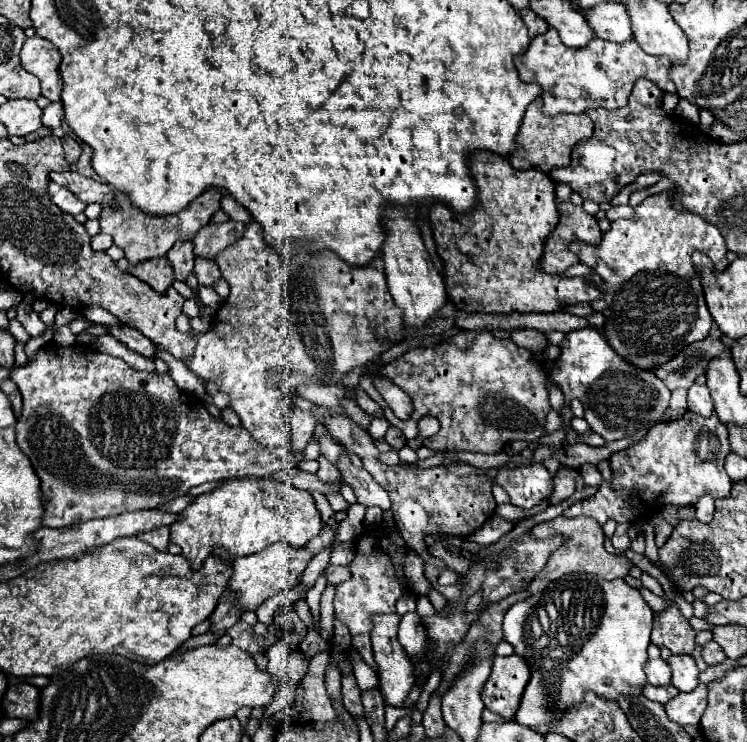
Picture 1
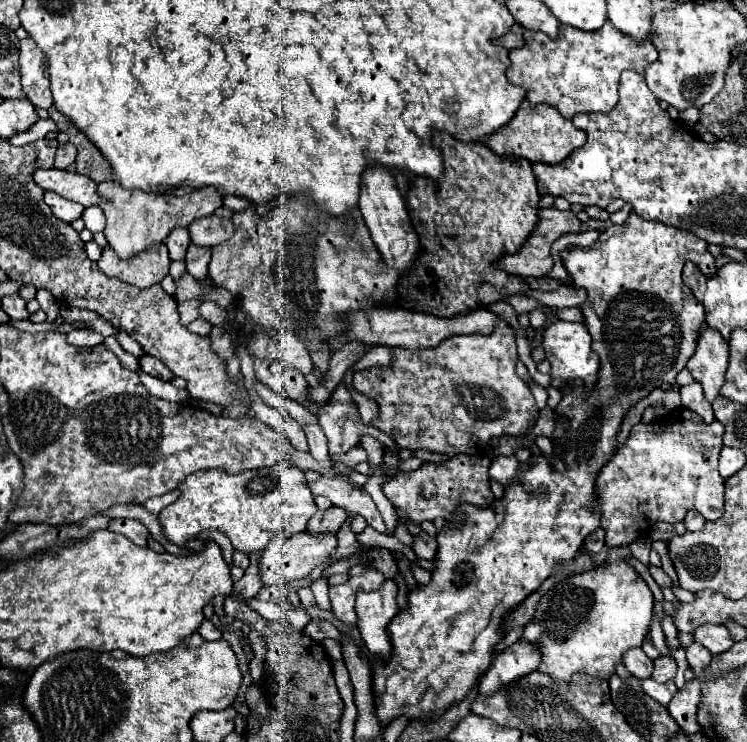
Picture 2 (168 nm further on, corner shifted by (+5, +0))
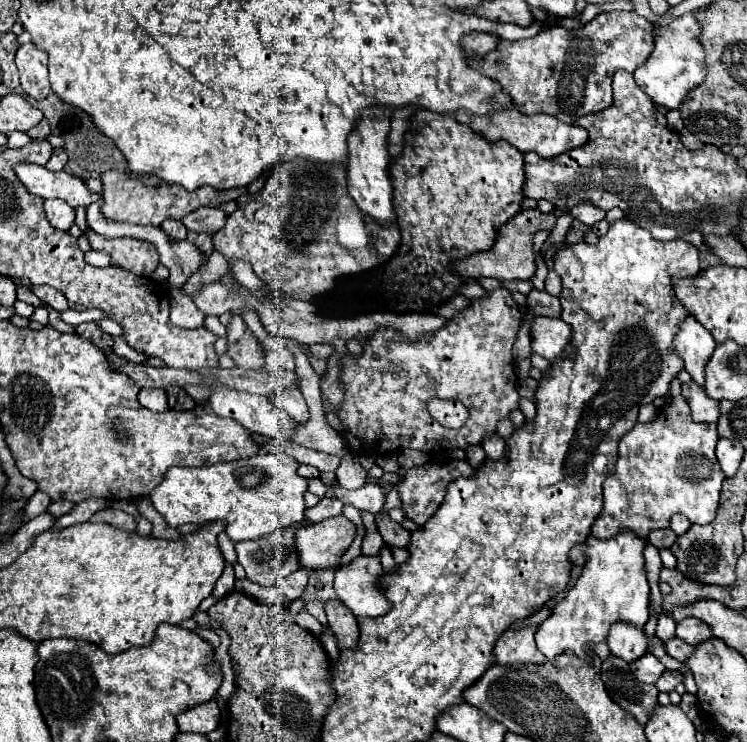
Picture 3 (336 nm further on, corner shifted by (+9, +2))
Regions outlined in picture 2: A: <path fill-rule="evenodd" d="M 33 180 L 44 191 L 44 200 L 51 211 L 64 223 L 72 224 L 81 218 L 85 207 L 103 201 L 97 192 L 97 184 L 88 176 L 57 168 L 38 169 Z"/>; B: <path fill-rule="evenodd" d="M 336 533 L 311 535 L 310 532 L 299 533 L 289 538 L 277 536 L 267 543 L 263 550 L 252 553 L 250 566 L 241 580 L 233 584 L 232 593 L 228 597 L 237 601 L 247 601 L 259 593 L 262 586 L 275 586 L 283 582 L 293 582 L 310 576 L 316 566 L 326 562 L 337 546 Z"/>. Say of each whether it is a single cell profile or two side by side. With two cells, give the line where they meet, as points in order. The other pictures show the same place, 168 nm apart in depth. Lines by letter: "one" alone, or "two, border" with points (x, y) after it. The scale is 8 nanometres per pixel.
A: two, border (44, 191), (54, 191), (66, 199), (80, 203), (84, 207)
B: two, border (260, 551), (256, 558), (256, 569), (259, 581), (263, 585)

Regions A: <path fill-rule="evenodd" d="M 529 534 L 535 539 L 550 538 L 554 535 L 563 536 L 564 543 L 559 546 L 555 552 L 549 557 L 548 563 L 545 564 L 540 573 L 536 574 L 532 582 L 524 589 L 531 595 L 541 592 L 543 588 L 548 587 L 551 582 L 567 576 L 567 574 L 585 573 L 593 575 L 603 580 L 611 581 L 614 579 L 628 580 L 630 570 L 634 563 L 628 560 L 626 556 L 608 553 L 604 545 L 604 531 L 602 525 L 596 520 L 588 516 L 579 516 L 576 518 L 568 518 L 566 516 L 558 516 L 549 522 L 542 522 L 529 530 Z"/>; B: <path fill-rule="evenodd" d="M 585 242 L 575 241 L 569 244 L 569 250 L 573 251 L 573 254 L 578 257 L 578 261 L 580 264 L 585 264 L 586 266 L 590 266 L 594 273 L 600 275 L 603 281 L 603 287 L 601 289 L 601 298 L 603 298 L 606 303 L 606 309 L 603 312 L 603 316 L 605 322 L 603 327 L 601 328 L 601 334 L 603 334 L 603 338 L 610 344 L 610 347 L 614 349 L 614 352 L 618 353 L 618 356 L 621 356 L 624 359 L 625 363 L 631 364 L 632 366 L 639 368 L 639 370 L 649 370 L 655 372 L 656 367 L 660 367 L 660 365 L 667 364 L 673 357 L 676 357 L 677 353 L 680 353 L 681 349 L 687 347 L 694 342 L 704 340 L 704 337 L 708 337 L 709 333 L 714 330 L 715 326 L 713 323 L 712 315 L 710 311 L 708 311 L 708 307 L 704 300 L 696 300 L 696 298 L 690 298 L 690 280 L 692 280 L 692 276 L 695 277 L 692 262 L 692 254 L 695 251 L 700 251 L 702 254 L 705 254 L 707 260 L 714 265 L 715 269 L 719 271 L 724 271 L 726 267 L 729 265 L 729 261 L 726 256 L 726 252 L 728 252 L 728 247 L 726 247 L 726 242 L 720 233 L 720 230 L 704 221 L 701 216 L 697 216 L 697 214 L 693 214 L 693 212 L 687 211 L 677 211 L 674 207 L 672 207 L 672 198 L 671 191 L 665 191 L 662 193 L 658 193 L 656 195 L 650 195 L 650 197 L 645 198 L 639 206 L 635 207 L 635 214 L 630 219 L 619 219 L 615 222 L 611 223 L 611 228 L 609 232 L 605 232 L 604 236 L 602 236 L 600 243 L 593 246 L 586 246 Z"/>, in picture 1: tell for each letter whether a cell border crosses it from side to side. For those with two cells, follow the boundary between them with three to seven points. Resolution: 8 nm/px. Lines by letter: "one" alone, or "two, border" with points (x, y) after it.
A: one
B: one

